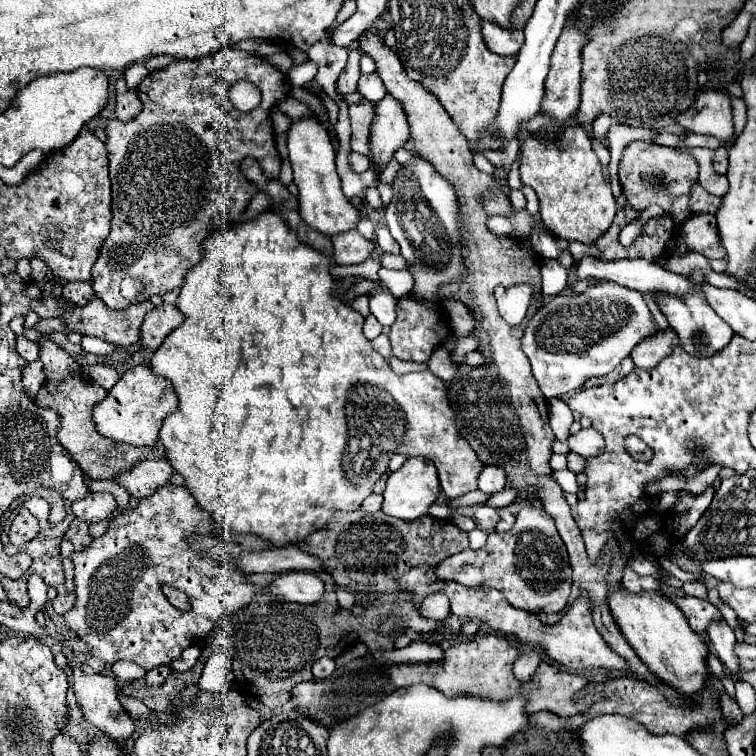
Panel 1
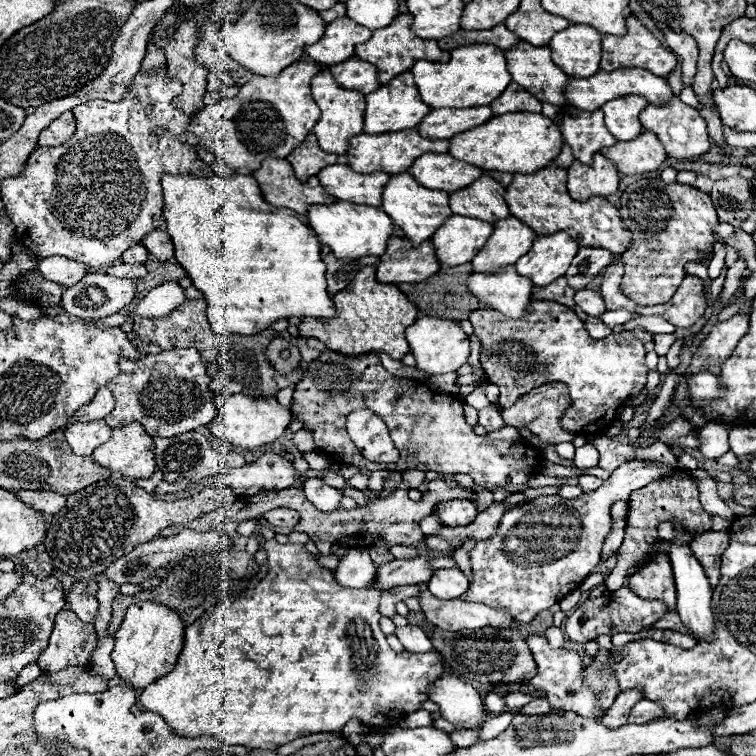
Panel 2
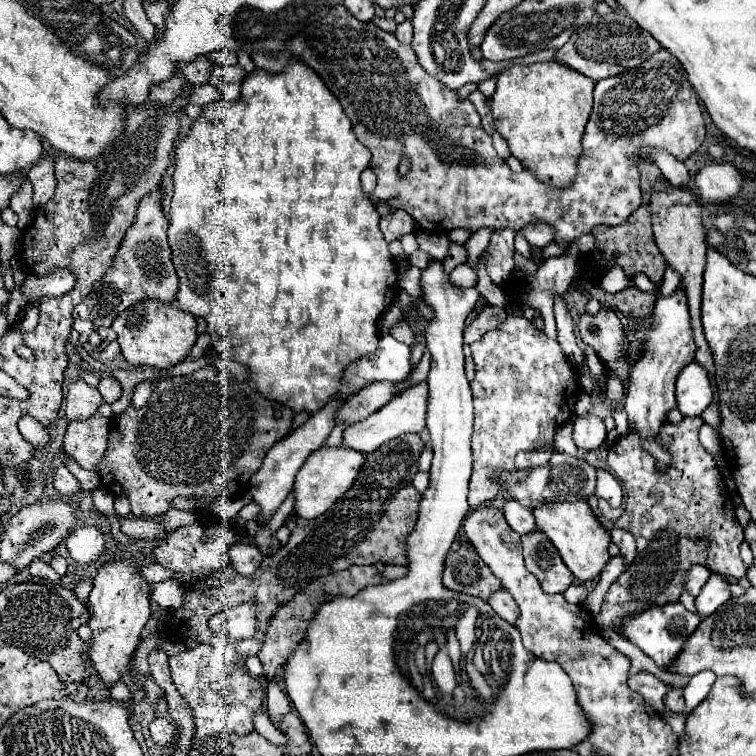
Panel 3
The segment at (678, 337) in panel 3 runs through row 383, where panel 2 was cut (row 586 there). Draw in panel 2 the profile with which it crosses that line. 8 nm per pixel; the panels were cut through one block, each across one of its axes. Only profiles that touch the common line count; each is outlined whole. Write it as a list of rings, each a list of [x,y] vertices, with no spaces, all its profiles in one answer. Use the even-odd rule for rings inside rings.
[[[658,552],[652,562],[630,576],[630,590],[644,600],[662,600],[668,610],[676,610],[676,586],[670,558]]]

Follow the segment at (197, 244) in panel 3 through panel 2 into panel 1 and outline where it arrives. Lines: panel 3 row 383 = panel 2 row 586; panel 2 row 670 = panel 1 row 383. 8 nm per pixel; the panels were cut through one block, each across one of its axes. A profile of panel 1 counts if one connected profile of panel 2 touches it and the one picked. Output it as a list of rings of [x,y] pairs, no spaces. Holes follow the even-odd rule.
[[[268,210],[260,214],[256,220],[240,222],[230,230],[222,230],[210,236],[204,242],[204,258],[184,278],[184,286],[178,296],[178,308],[182,310],[186,320],[172,334],[168,334],[168,338],[164,338],[164,342],[150,360],[150,370],[156,376],[170,380],[178,396],[178,410],[164,420],[158,432],[158,440],[164,448],[166,460],[184,478],[184,486],[196,498],[198,506],[210,514],[218,534],[256,534],[258,538],[268,540],[274,548],[298,544],[312,532],[324,530],[324,526],[328,526],[332,518],[332,512],[358,510],[360,504],[372,494],[372,488],[380,480],[380,476],[388,472],[388,462],[394,454],[424,456],[432,460],[438,468],[442,492],[448,498],[458,498],[478,488],[478,476],[484,464],[456,430],[444,382],[436,378],[430,370],[410,372],[402,376],[392,372],[386,358],[374,352],[370,340],[366,340],[366,336],[362,334],[364,318],[356,310],[352,310],[348,302],[334,298],[334,292],[340,290],[338,282],[330,274],[332,266],[334,262],[330,258],[326,258],[310,246],[300,244],[296,234],[274,212]]]

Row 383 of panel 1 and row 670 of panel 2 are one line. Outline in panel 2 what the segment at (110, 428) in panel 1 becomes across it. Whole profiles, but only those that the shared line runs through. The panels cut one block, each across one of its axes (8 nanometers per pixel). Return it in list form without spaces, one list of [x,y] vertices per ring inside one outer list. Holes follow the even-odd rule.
[[[144,600],[128,606],[128,612],[114,638],[116,646],[112,660],[118,676],[134,688],[146,688],[156,678],[168,674],[174,668],[184,644],[184,622],[176,610]]]

